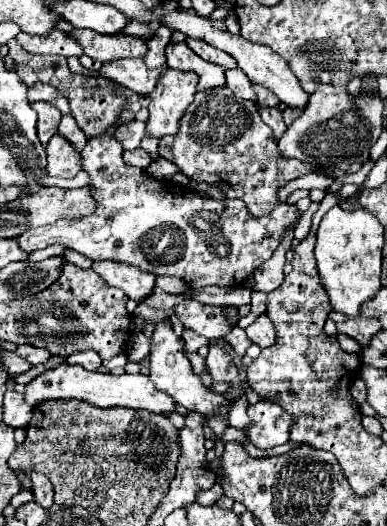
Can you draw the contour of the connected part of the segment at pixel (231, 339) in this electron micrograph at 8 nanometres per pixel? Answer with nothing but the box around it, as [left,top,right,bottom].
[224,325,252,357]

